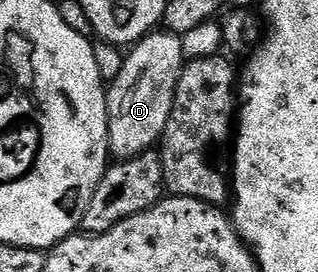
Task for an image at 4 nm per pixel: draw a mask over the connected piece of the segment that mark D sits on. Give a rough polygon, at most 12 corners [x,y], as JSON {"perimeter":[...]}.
{"perimeter":[[156,28],[107,86],[112,159],[158,147],[185,65]]}

